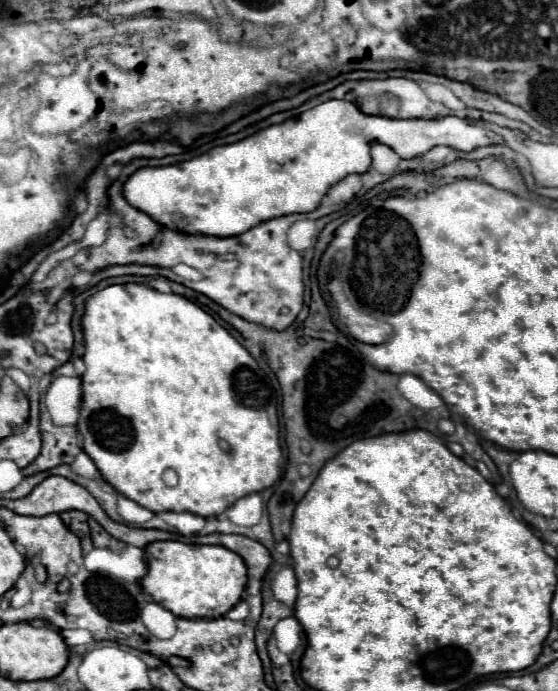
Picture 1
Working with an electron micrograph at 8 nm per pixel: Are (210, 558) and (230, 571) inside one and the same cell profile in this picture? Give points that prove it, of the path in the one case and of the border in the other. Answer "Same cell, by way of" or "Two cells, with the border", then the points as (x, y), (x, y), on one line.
Same cell, by way of (228, 571)

